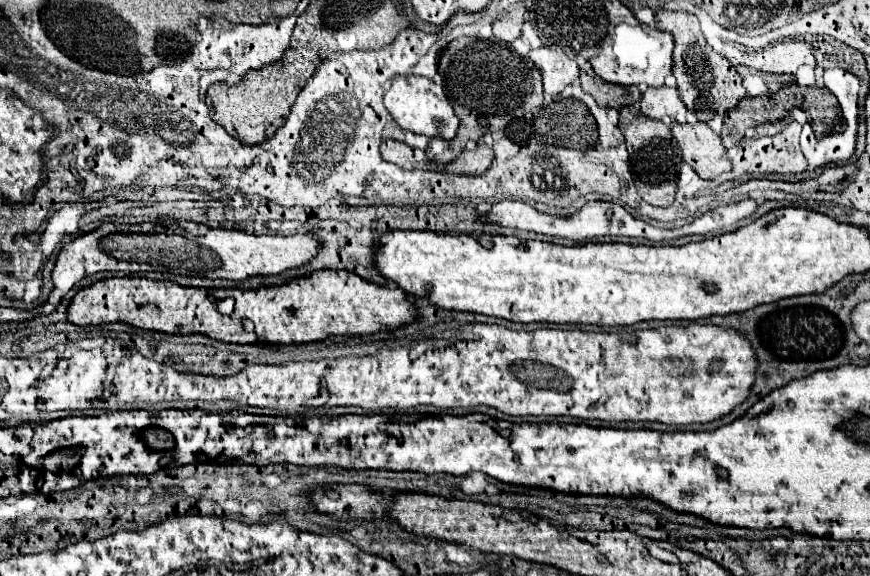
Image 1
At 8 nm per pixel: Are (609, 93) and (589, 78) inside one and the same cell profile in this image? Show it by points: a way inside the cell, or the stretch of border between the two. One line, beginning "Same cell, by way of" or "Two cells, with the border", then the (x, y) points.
Same cell, by way of (597, 91)

